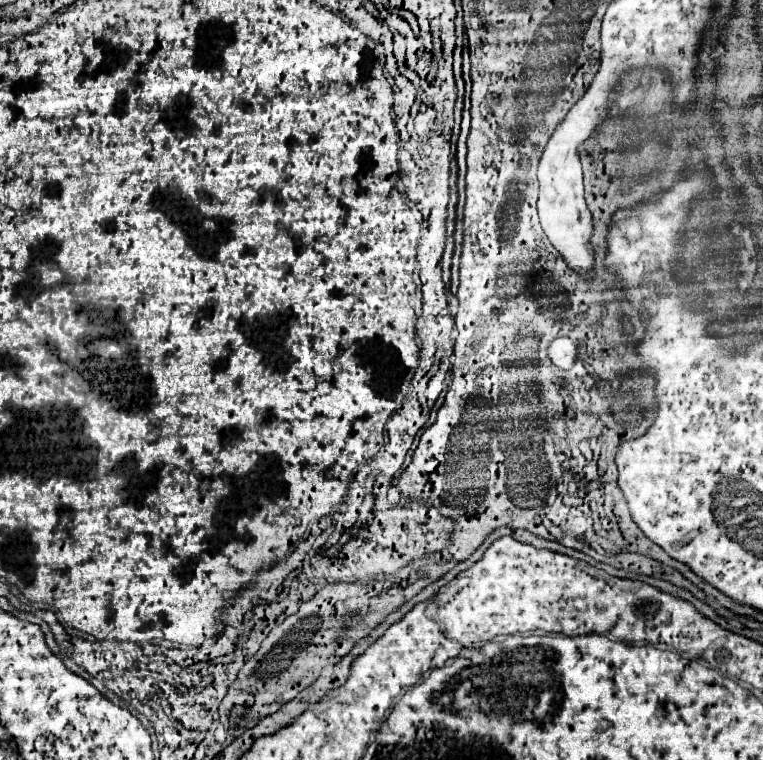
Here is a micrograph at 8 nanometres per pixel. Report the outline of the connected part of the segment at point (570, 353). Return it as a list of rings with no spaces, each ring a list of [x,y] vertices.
[[[556,338],[548,344],[548,356],[552,364],[562,370],[568,370],[572,366],[576,354],[578,354],[578,348],[570,338]]]

